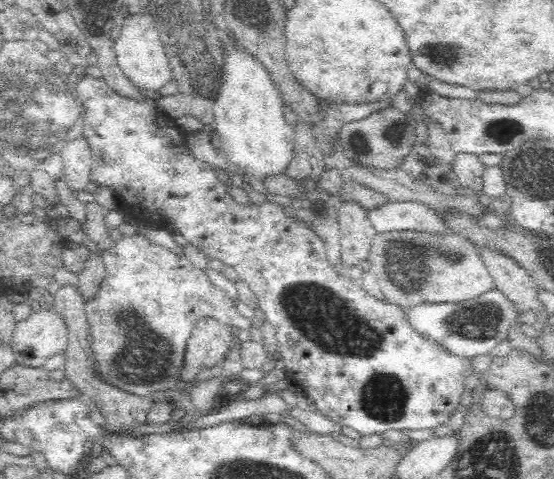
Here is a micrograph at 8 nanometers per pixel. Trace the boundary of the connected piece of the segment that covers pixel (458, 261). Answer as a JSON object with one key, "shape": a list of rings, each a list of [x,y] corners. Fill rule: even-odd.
{"shape":[[[412,230],[389,231],[377,233],[369,246],[366,267],[377,276],[377,285],[389,303],[396,307],[407,308],[413,304],[457,303],[481,296],[489,290],[494,290],[494,281],[488,270],[471,247],[471,243],[458,233],[451,235],[429,234]]]}

